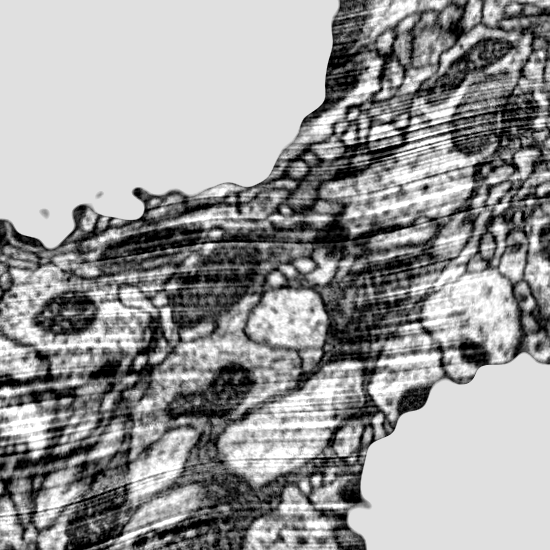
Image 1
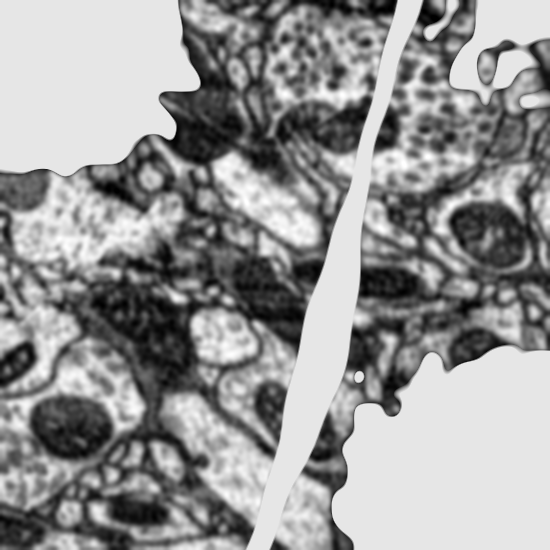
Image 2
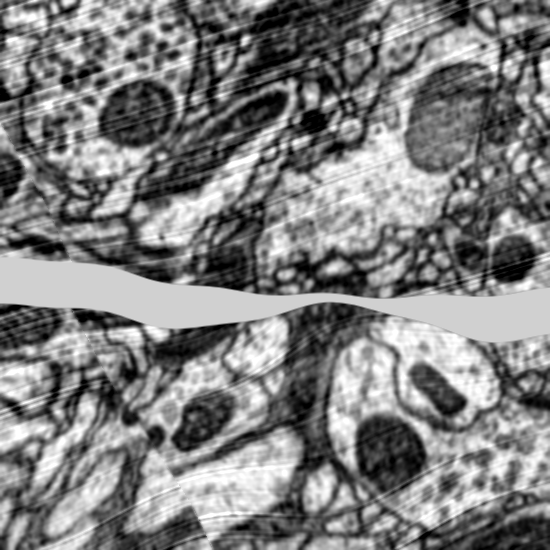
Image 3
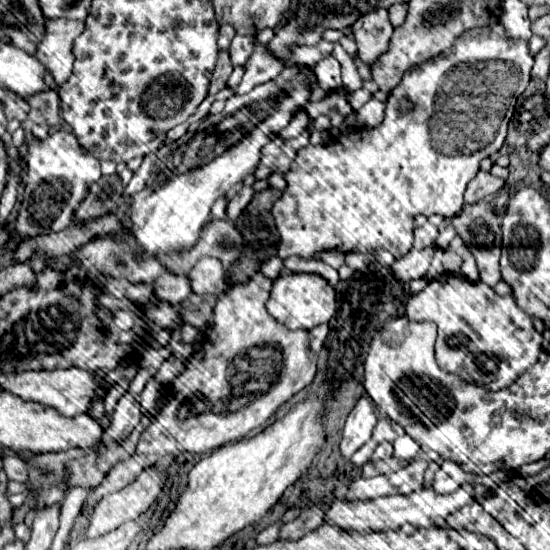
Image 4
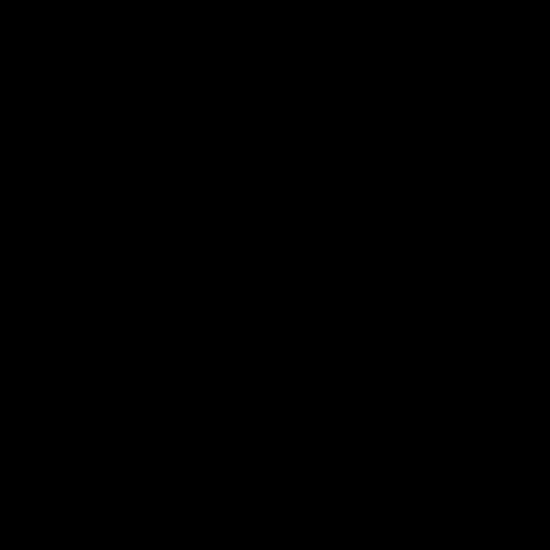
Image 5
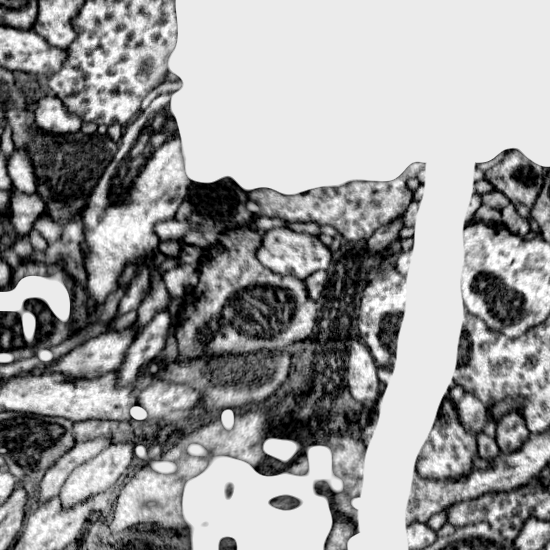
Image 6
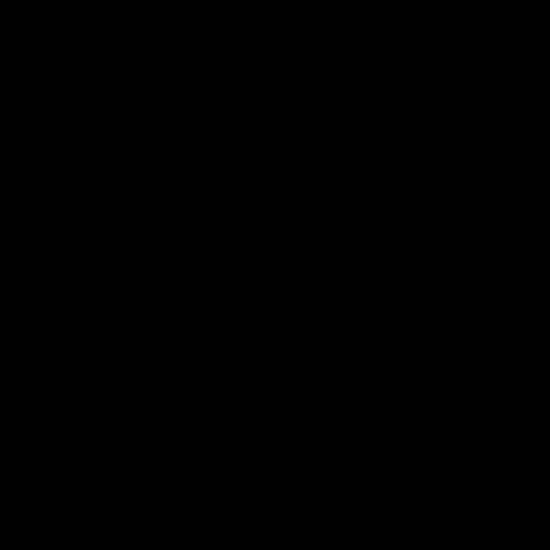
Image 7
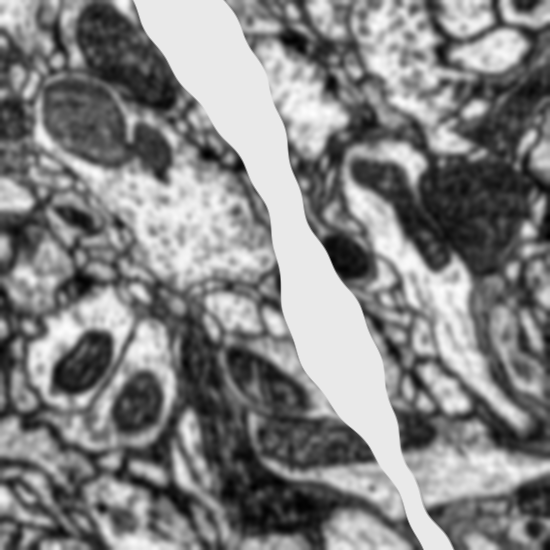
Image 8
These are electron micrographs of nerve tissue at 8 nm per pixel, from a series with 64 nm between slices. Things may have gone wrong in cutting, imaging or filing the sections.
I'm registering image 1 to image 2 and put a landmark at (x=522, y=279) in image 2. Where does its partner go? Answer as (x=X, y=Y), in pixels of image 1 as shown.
(x=20, y=254)

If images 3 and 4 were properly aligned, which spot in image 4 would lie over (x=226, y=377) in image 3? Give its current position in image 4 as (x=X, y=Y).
(x=268, y=330)

